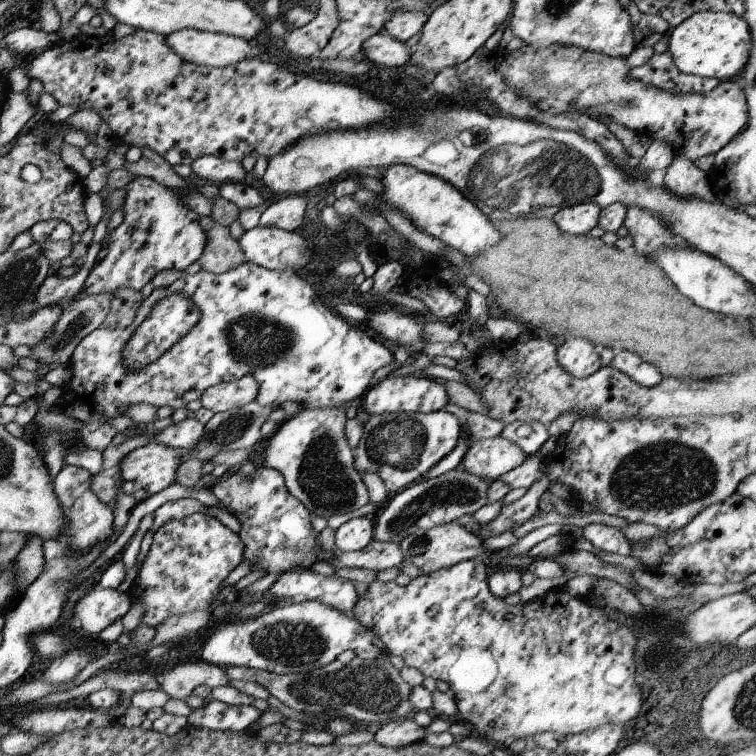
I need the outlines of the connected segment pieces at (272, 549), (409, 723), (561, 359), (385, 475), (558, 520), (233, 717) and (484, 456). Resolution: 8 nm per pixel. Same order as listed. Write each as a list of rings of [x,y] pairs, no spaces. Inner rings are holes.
[[[259,468],[251,476],[239,476],[235,472],[217,480],[211,488],[215,500],[229,510],[239,522],[239,538],[243,544],[243,560],[251,562],[253,570],[263,570],[265,574],[283,574],[291,570],[311,570],[315,562],[327,562],[335,568],[363,568],[373,572],[383,572],[397,568],[403,562],[403,552],[397,542],[371,540],[359,552],[339,552],[327,554],[319,546],[319,536],[311,528],[311,514],[297,502],[285,488],[283,476],[273,468]]]
[[[411,718],[409,720],[397,720],[397,722],[387,722],[385,726],[373,728],[375,740],[379,746],[387,748],[405,748],[413,742],[423,742],[425,728],[417,726]]]
[[[565,340],[563,346],[557,348],[557,364],[575,378],[587,378],[595,374],[601,368],[599,350],[593,350],[593,346],[587,340]]]
[[[445,410],[431,414],[377,414],[377,418],[365,422],[359,448],[353,452],[353,468],[357,474],[377,474],[387,494],[395,496],[421,482],[421,476],[455,448],[459,434],[459,420]]]
[[[553,510],[551,512],[535,512],[529,520],[525,520],[517,530],[513,530],[513,536],[517,540],[525,538],[529,532],[533,532],[535,528],[539,526],[555,526],[555,524],[567,524],[567,526],[577,526],[577,528],[583,528],[587,524],[601,524],[601,526],[609,526],[609,528],[615,528],[615,530],[623,530],[629,526],[627,520],[623,518],[615,518],[615,516],[607,516],[607,514],[597,514],[597,512],[589,512],[589,514],[583,514],[579,512],[577,516],[561,516],[561,514],[555,514]]]
[[[207,700],[205,706],[191,710],[187,716],[187,724],[193,728],[205,728],[213,732],[245,732],[259,720],[259,712],[255,706],[227,706],[217,700]]]
[[[495,436],[481,442],[473,442],[461,458],[459,468],[483,478],[485,482],[495,482],[503,474],[523,464],[525,458],[525,452],[517,444]]]

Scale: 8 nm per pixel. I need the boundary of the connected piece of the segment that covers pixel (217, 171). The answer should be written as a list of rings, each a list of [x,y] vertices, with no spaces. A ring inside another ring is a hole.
[[[199,156],[193,164],[191,164],[191,172],[201,178],[217,184],[227,184],[227,182],[243,182],[245,178],[245,170],[241,166],[241,162],[237,160],[223,160],[217,156]]]

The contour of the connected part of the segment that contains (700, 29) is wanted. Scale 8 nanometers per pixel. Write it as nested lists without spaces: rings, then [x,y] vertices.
[[[729,10],[725,12],[697,12],[669,30],[667,52],[673,66],[681,74],[697,78],[715,78],[717,82],[737,80],[749,56],[749,28],[743,18],[737,18]]]

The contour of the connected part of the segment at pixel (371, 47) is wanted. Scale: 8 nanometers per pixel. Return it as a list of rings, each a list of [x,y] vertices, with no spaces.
[[[379,32],[377,36],[367,38],[361,44],[361,52],[365,56],[365,60],[373,62],[379,68],[393,68],[393,66],[403,66],[409,62],[409,50],[405,46],[405,42],[399,42],[397,38]]]

